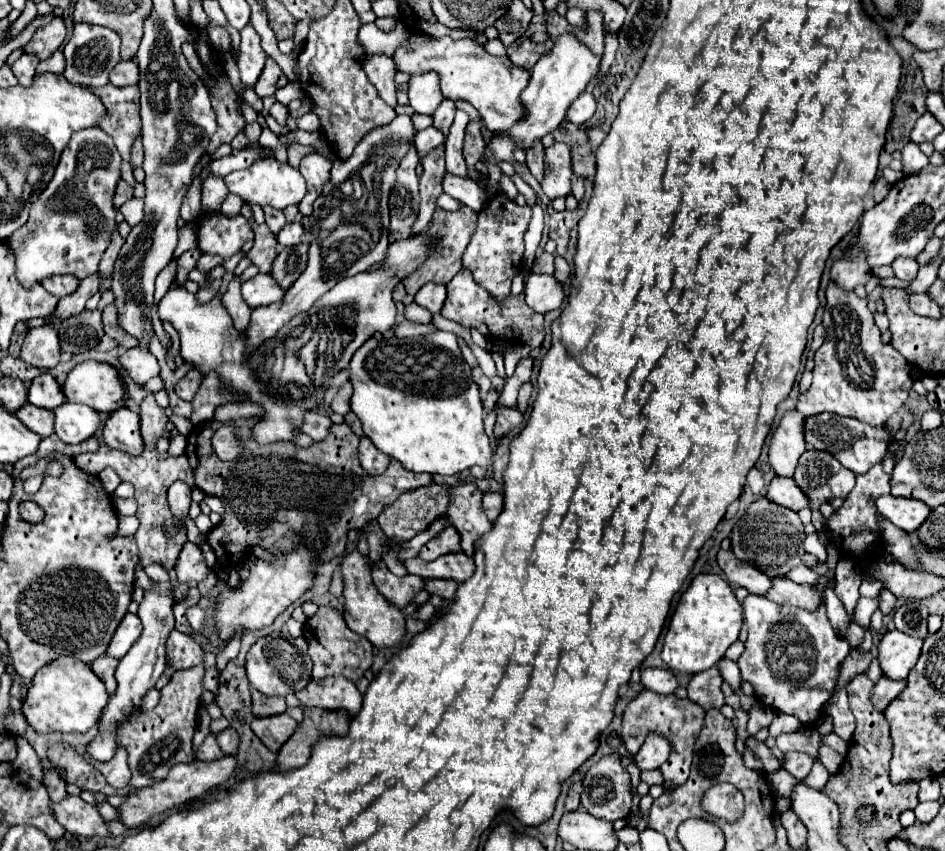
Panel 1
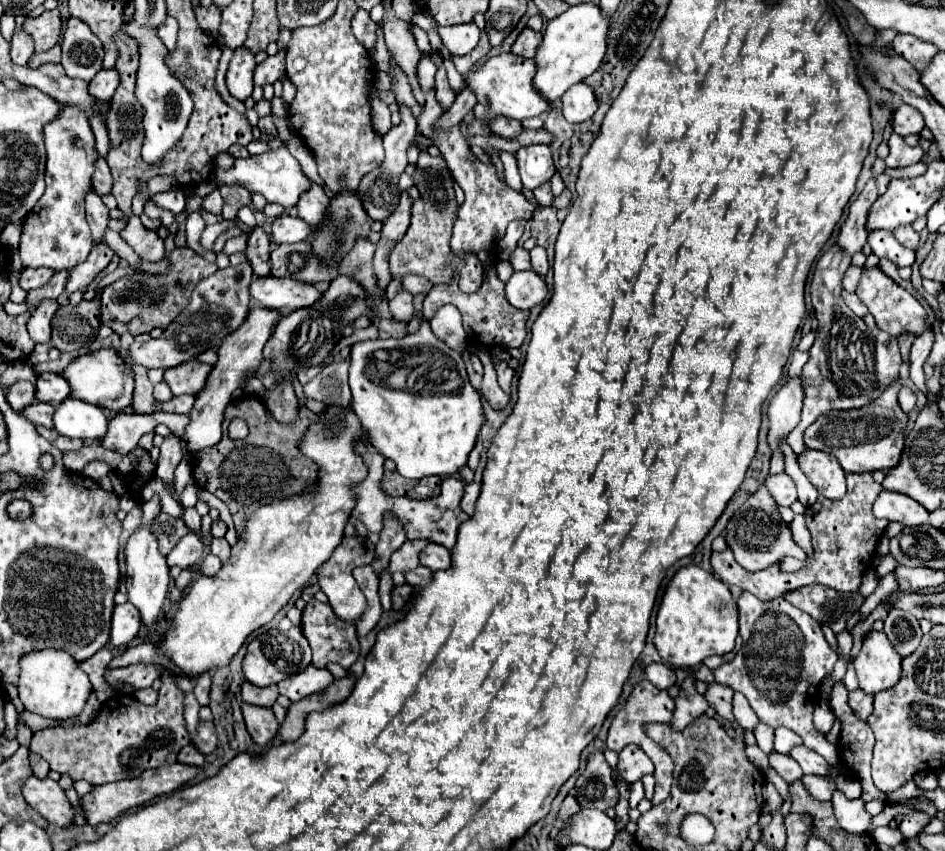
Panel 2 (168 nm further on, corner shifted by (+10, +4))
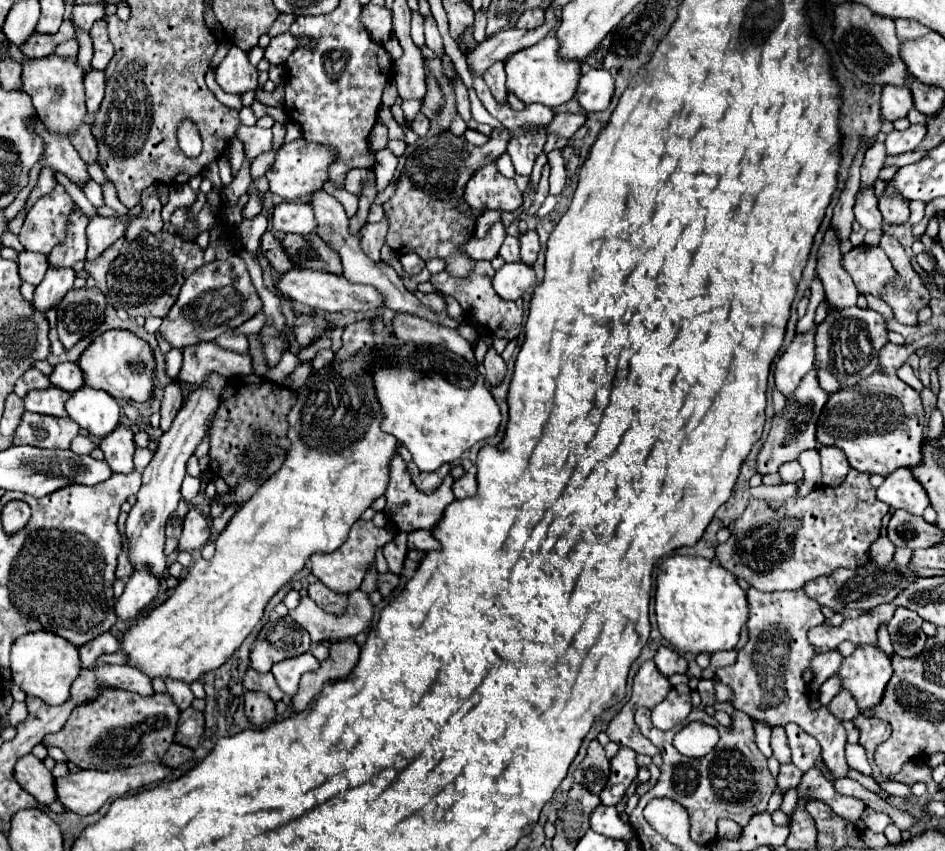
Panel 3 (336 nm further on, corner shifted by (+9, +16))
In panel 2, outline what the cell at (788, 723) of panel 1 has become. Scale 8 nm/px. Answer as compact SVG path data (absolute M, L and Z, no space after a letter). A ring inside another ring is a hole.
M776 728L776 730L774 730L774 750L776 750L776 752L788 754L790 748L796 746L796 744L800 744L800 742L802 742L800 736L794 734L794 732L788 730L788 728Z

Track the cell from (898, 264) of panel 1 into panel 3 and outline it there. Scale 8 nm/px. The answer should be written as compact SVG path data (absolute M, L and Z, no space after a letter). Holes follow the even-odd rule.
M873 186L871 188L861 188L855 196L855 220L865 228L865 230L879 230L883 220L881 220L881 212L877 208L877 198L873 196Z

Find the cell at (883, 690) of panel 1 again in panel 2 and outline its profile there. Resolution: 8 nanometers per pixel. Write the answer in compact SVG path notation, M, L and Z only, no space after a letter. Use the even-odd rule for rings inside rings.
M860 688L850 692L850 708L856 712L858 718L866 720L874 708L874 696L866 696L866 692L862 692Z

